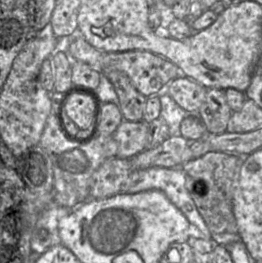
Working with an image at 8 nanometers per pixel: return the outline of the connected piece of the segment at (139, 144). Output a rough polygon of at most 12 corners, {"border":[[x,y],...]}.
{"border":[[124,121],[114,132],[118,158],[149,148],[149,124]]}

